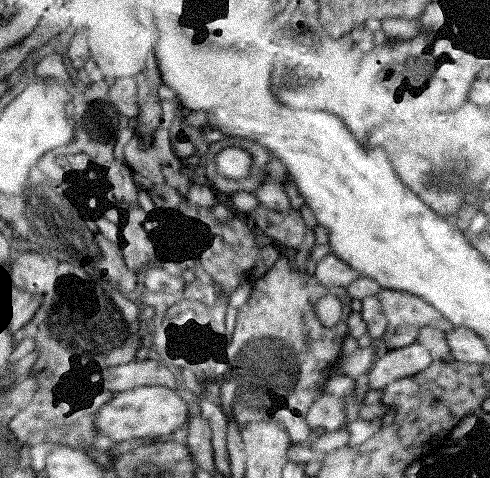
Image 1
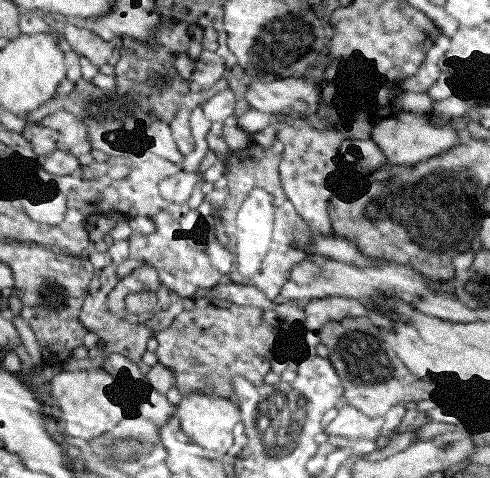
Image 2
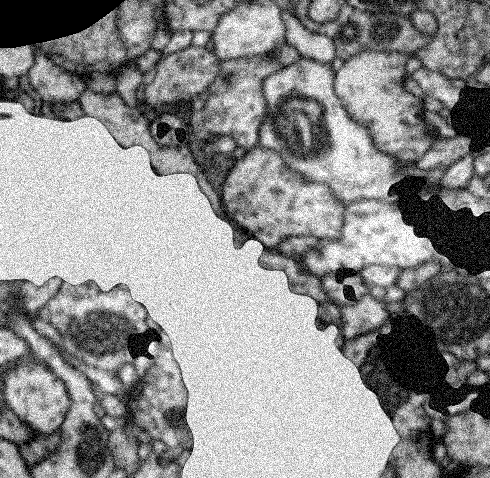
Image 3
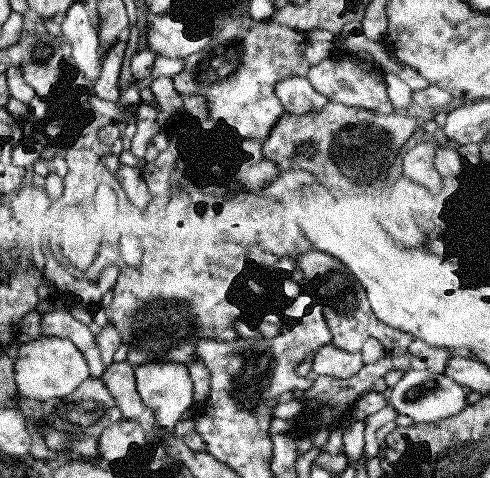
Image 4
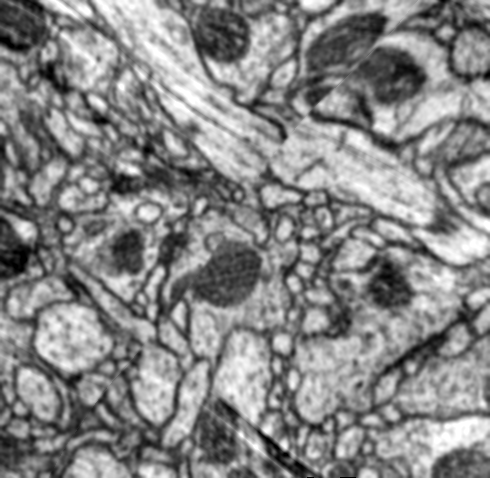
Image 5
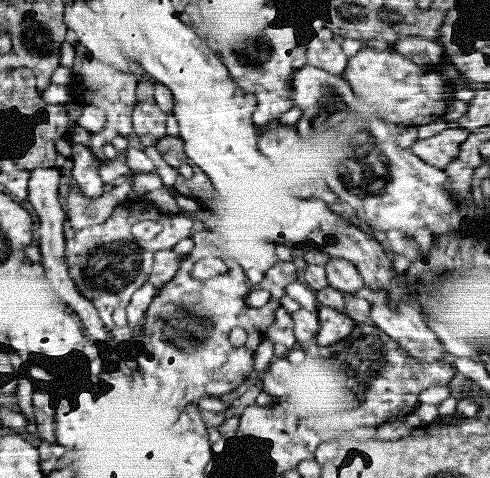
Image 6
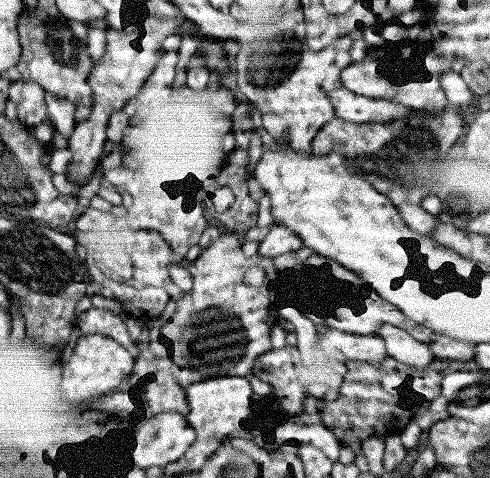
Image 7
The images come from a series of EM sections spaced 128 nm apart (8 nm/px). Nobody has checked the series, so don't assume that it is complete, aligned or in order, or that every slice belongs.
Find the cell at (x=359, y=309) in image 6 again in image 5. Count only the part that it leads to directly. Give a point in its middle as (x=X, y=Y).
(x=393, y=233)

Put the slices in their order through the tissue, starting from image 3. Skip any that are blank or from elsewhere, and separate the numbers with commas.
3, 6, 5, 1, 7, 4, 2

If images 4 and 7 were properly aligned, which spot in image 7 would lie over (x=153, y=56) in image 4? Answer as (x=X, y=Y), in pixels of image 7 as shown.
(x=214, y=59)

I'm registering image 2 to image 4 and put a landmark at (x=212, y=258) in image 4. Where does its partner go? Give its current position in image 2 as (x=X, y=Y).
(x=255, y=321)

